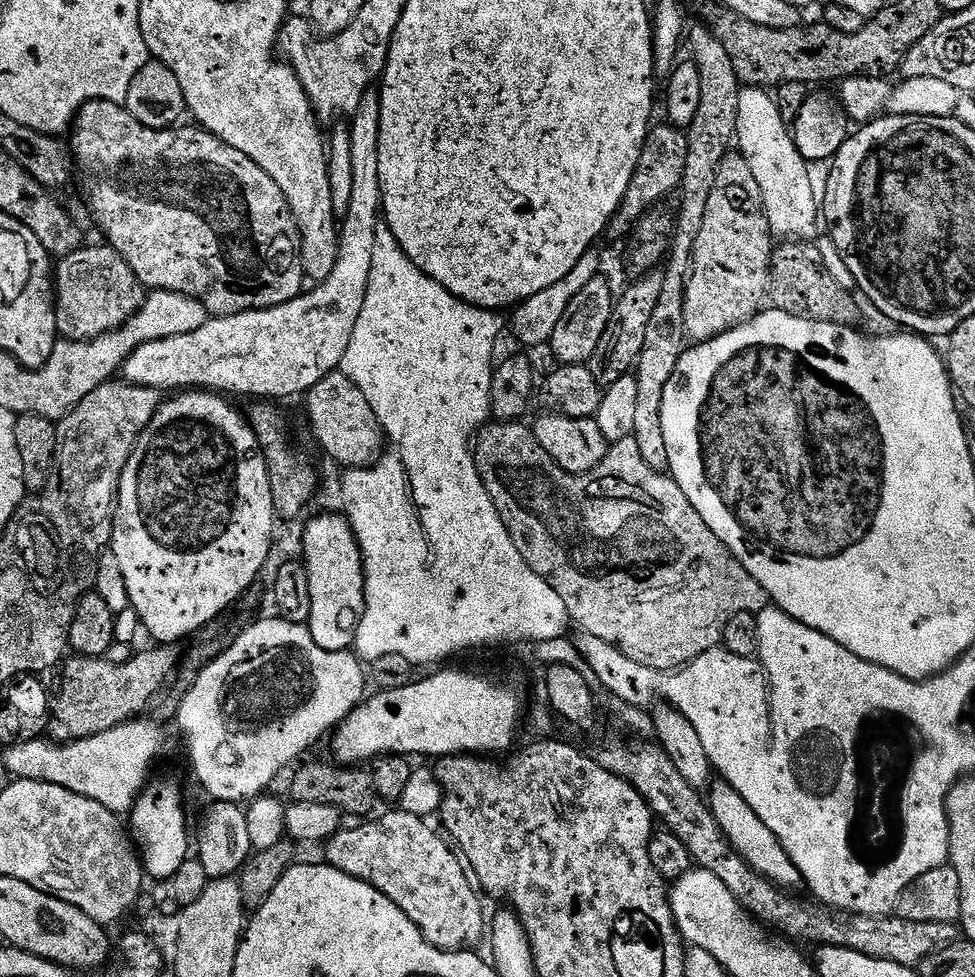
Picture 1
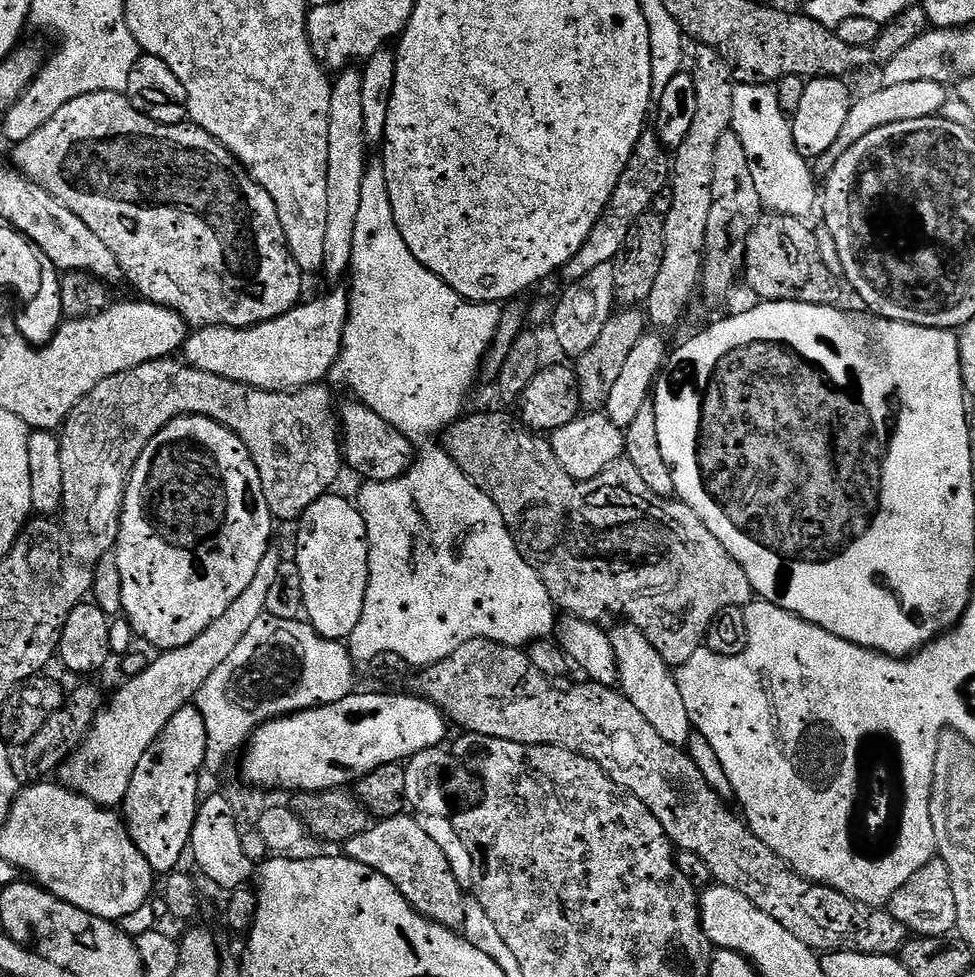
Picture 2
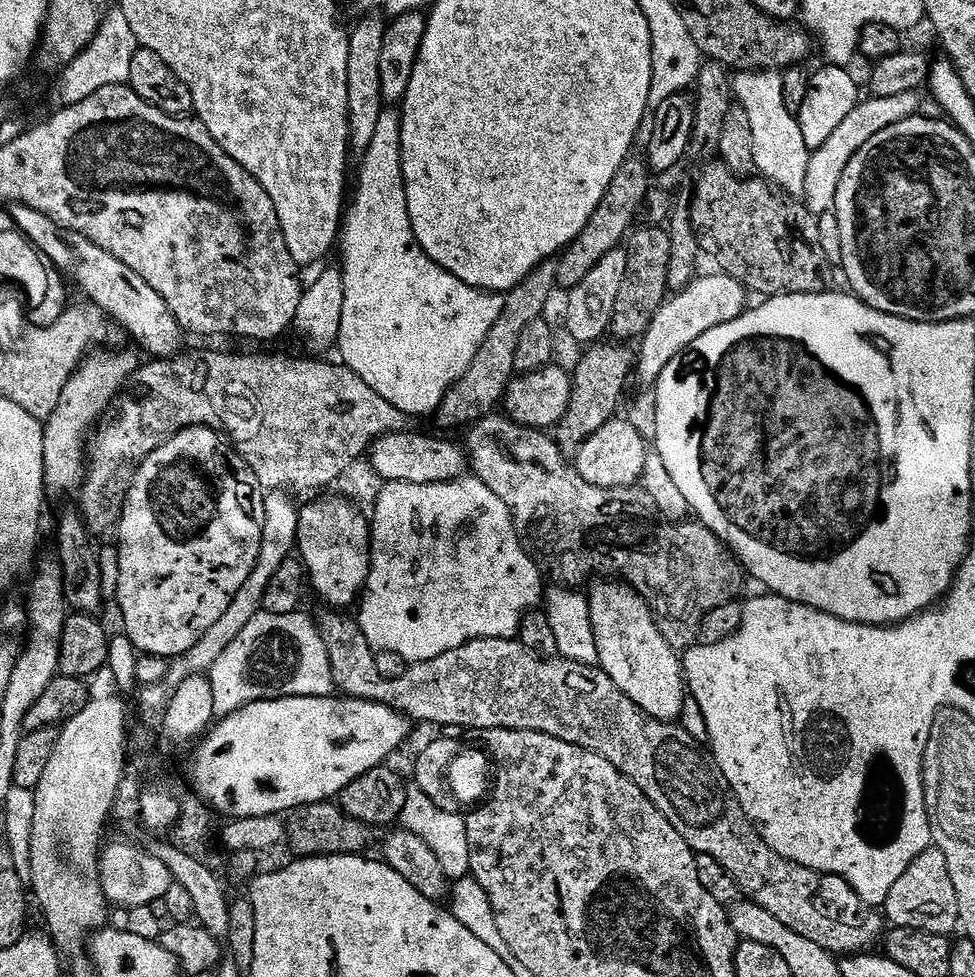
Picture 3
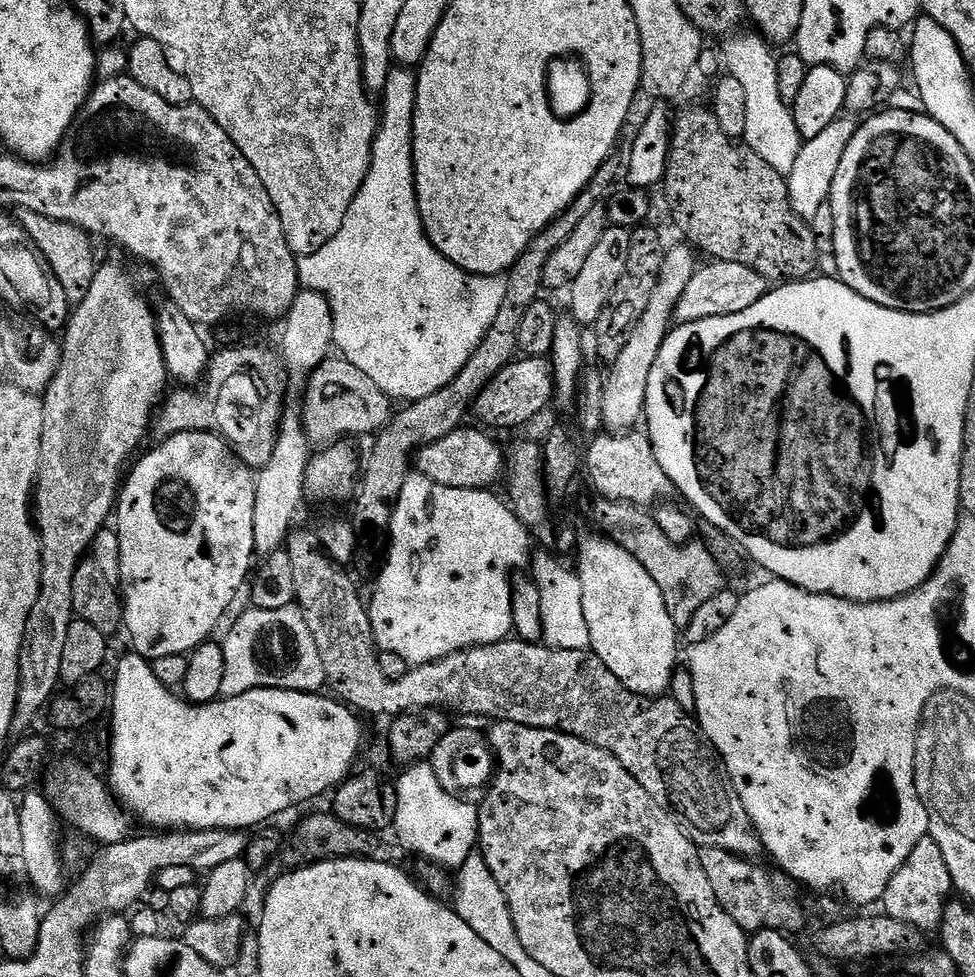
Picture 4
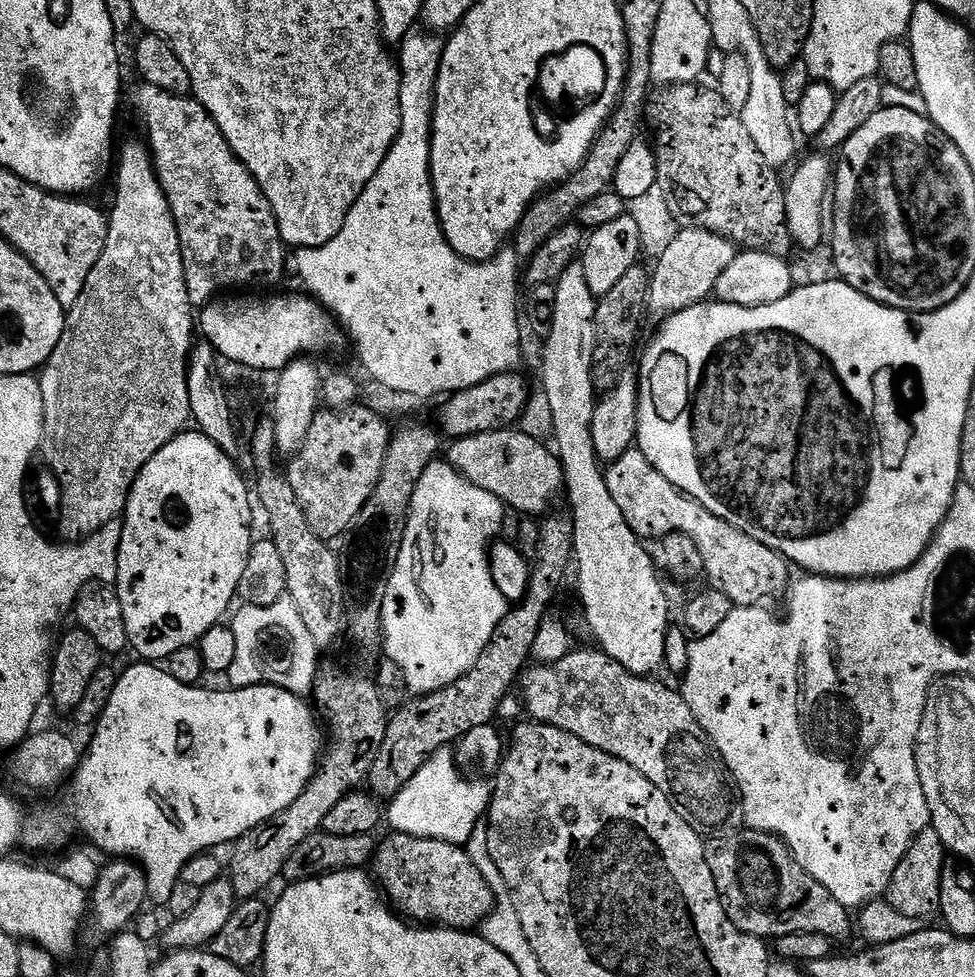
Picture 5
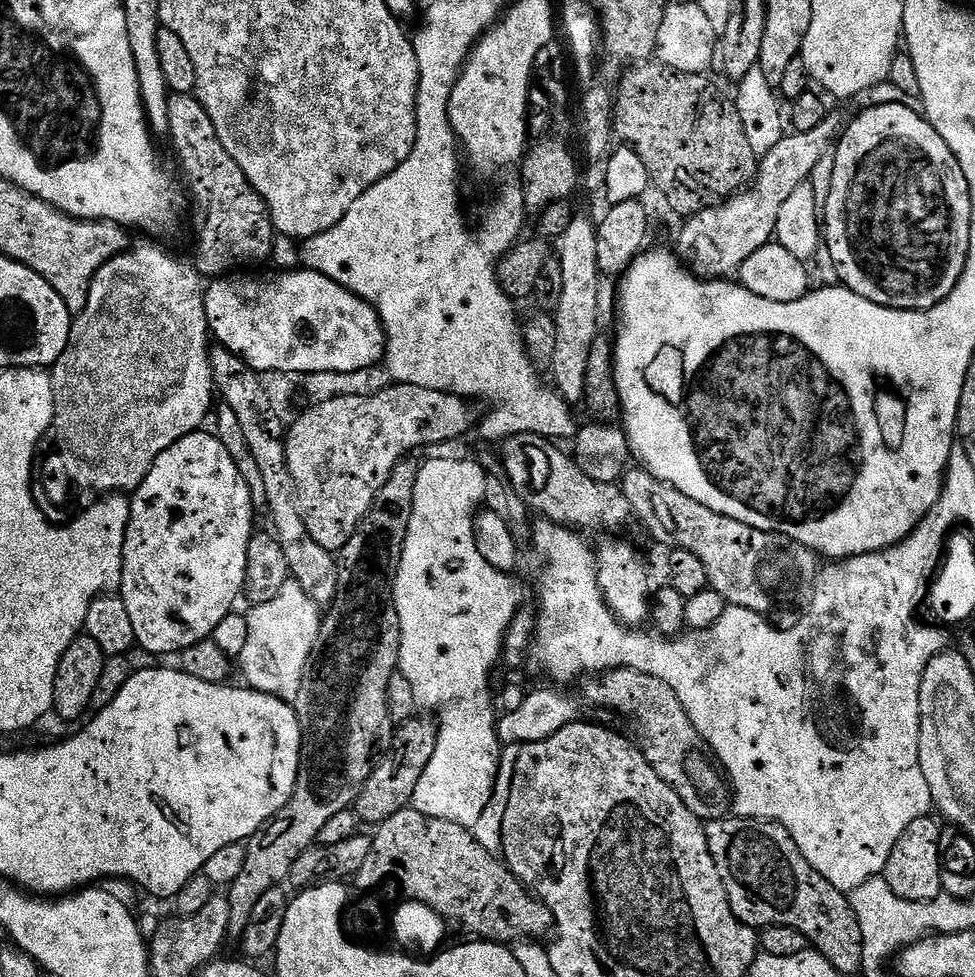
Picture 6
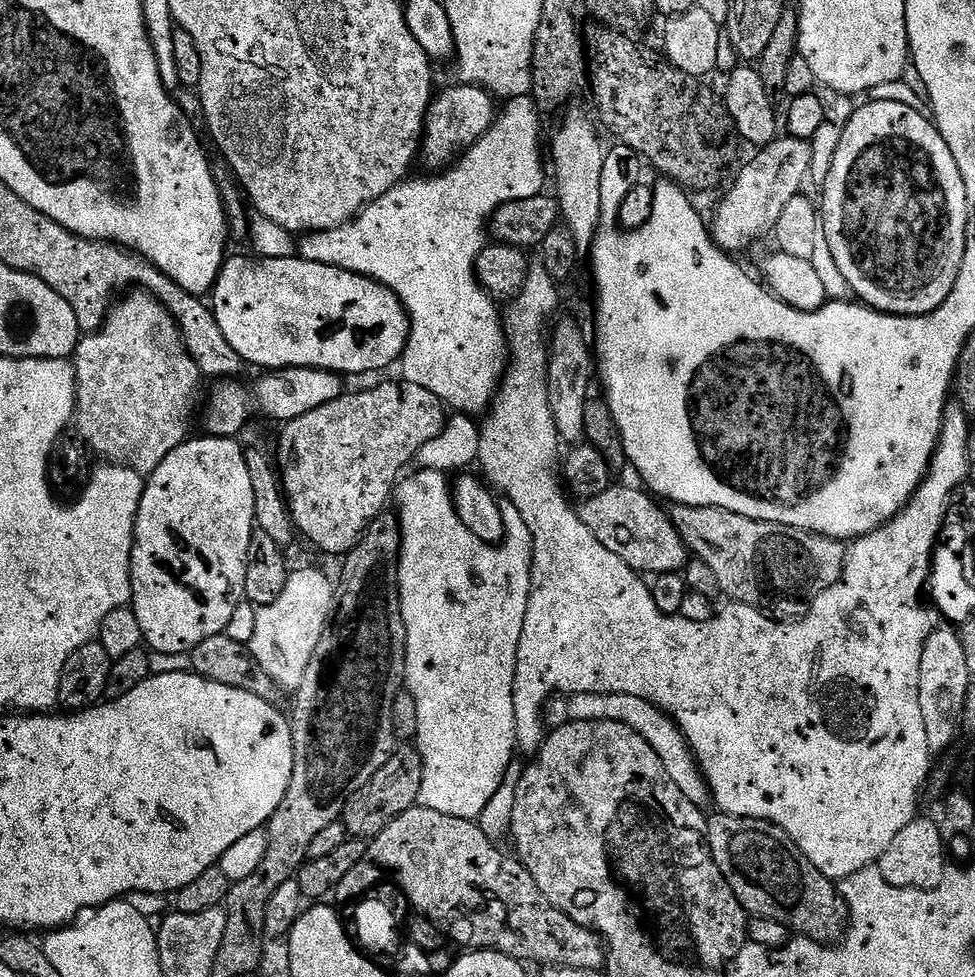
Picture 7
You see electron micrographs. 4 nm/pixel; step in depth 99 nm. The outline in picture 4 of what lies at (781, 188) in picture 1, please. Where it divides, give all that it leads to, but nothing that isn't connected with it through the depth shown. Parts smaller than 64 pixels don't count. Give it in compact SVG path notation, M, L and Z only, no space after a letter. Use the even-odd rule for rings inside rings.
M733 34L723 41L724 64L727 75L738 78L746 93L746 134L742 140L745 145L781 174L794 170L794 162L798 159L798 150L802 139L792 117L792 109L782 102L782 94L778 94L777 57L772 56L773 49L759 35L740 36Z

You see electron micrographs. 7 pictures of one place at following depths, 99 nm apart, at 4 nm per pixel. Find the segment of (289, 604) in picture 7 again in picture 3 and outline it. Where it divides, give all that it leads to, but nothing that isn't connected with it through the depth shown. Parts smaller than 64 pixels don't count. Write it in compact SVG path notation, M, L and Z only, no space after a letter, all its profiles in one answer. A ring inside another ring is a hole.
M261 611L250 622L246 622L242 634L222 650L222 658L214 662L210 670L210 679L214 686L214 710L217 717L234 714L259 700L277 700L287 696L331 696L336 683L330 666L330 654L326 642L322 642L317 621L304 616L303 611L290 614L270 614Z

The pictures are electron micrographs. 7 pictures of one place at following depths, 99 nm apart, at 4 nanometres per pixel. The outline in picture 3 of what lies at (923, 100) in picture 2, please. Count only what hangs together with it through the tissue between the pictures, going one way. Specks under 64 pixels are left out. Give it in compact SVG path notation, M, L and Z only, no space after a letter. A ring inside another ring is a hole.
M907 92L892 98L872 96L867 99L861 99L856 108L847 114L842 124L834 130L834 134L831 134L822 146L818 146L817 149L810 152L806 166L806 186L802 202L817 218L823 217L823 212L831 213L835 209L838 182L842 178L850 158L854 154L858 154L858 150L862 146L866 146L866 142L870 142L870 138L874 138L874 134L886 130L886 126L894 126L898 122L909 120L912 116L917 115L922 101L916 92Z

